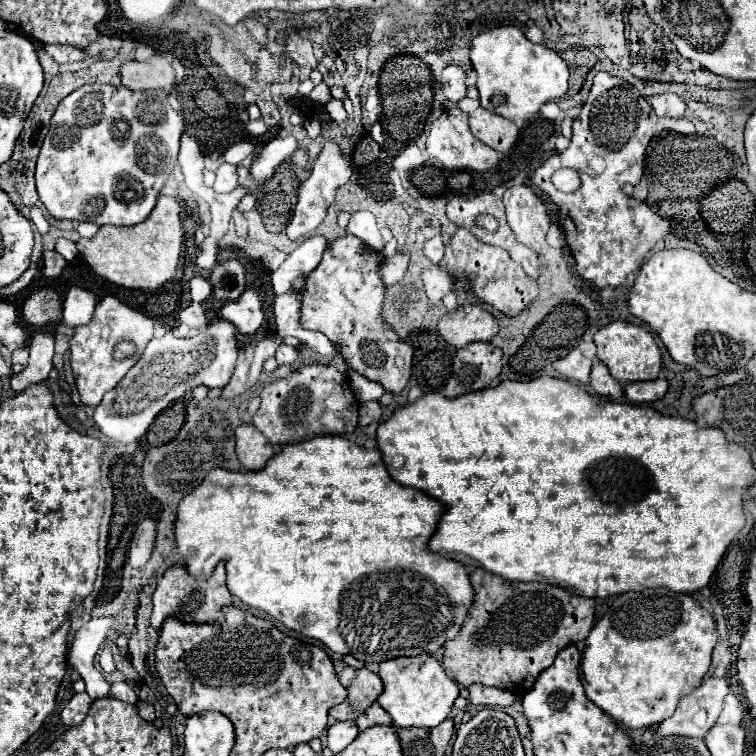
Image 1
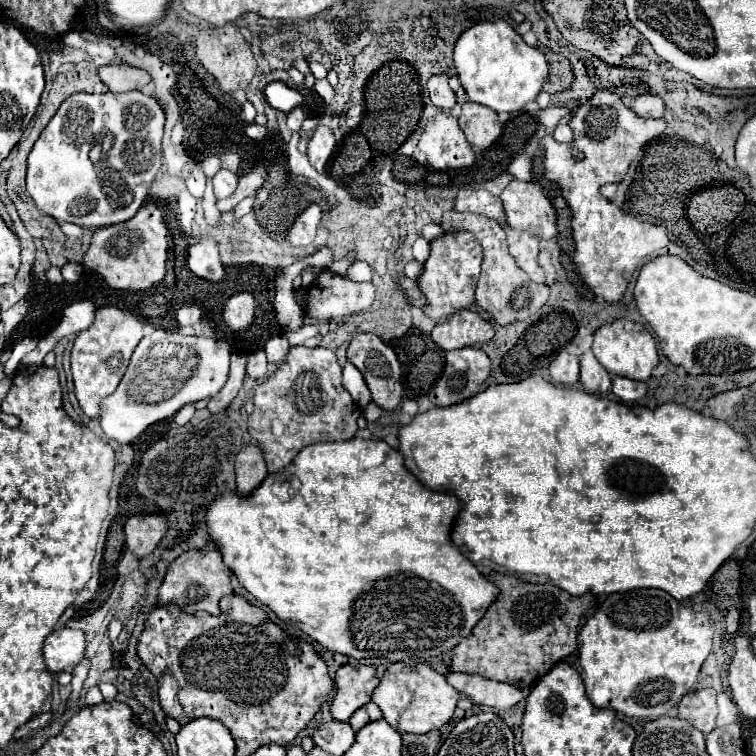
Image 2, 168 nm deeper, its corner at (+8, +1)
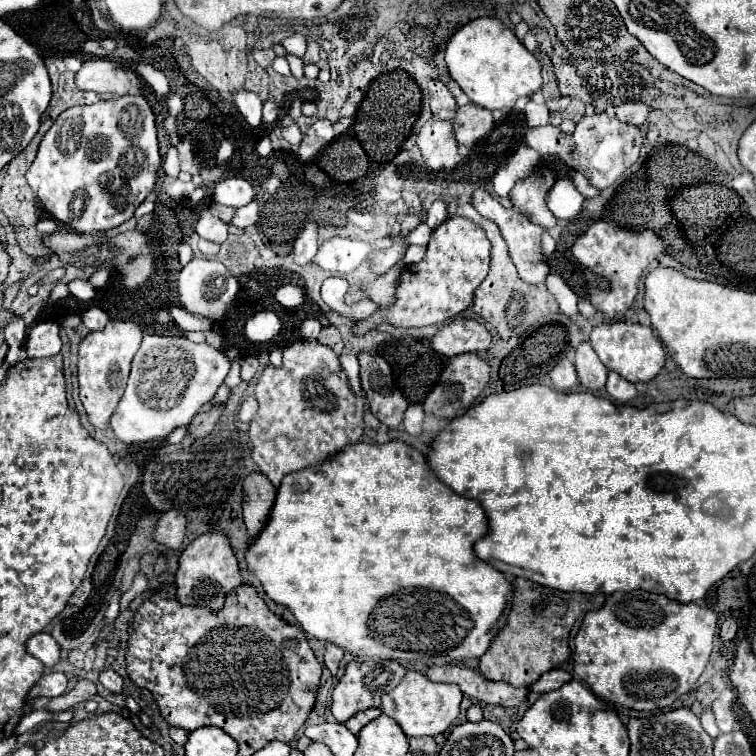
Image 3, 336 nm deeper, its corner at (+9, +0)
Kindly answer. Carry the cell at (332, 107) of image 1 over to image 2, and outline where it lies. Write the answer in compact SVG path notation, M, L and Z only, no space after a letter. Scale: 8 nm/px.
M316 79L314 89L316 89L316 93L318 93L326 103L332 101L332 97L334 97L334 89L332 89L332 85L330 85L326 79Z

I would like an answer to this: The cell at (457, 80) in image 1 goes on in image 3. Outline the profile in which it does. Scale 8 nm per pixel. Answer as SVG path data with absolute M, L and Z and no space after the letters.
M441 80L429 82L429 94L431 94L431 110L441 120L453 120L457 112L457 104L449 88Z

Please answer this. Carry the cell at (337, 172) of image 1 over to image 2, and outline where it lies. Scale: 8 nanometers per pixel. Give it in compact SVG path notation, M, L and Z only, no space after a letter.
M316 127L312 139L308 141L308 159L310 159L312 167L316 171L324 173L334 151L336 151L334 133L328 127Z

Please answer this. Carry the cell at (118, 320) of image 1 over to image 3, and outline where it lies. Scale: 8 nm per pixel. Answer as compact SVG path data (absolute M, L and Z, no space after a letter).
M109 320L107 326L99 332L89 332L77 352L77 378L79 378L79 398L83 402L83 408L89 416L89 422L95 428L107 428L109 416L113 414L119 398L123 396L125 382L129 376L131 360L135 352L139 350L143 338L143 330L127 320Z

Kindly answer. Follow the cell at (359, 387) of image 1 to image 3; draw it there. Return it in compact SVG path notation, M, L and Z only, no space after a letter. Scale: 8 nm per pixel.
M347 354L347 356L339 356L339 360L341 360L341 366L343 366L345 374L347 374L347 380L351 384L353 394L359 396L359 398L365 398L365 392L363 392L361 382L359 382L359 362L357 362L357 356Z

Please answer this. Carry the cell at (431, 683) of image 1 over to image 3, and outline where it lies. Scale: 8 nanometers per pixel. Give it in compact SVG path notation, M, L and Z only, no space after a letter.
M409 670L403 682L393 692L383 694L381 710L401 726L405 736L435 736L445 732L453 724L459 714L461 698L463 694L459 686L431 682L425 674Z

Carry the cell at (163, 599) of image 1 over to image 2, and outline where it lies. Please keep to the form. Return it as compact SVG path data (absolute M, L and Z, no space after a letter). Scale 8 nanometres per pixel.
M216 549L186 551L168 567L164 583L160 587L160 603L176 603L184 613L208 611L212 615L218 615L218 601L226 595L232 595L230 577L232 571L224 565L222 555Z

